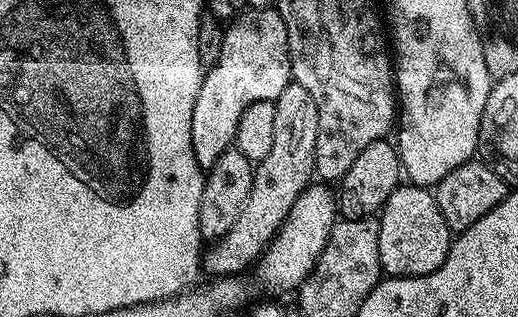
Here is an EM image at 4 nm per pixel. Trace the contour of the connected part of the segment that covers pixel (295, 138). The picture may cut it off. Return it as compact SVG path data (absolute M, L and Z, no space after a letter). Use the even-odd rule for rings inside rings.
M300 83L287 84L277 100L277 129L273 135L273 149L255 167L253 189L249 201L243 206L243 212L233 221L233 225L222 237L210 244L202 256L201 263L215 274L215 277L235 277L251 262L254 264L267 250L272 239L279 233L279 228L289 217L297 197L312 182L315 175L315 146L319 114L309 89ZM256 258L256 259L255 259ZM255 259L255 260L254 260Z

